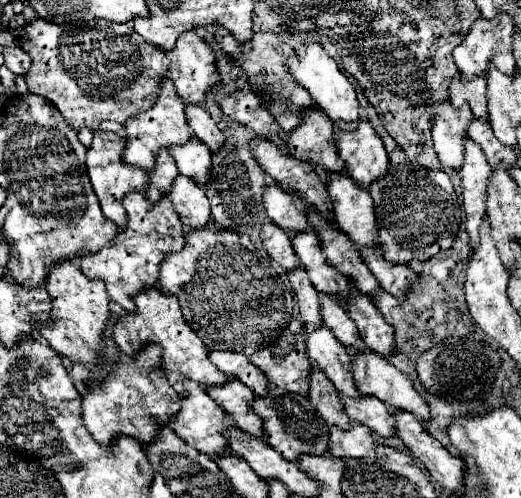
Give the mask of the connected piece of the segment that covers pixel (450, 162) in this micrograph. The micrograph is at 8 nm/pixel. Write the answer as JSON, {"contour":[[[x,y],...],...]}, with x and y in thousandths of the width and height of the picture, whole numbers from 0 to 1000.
{"contour":[[[866,203],[827,211],[823,219],[835,227],[835,307],[850,335],[881,343],[889,335],[889,275],[896,275],[896,243],[904,243],[908,227],[900,215],[873,219]]]}

